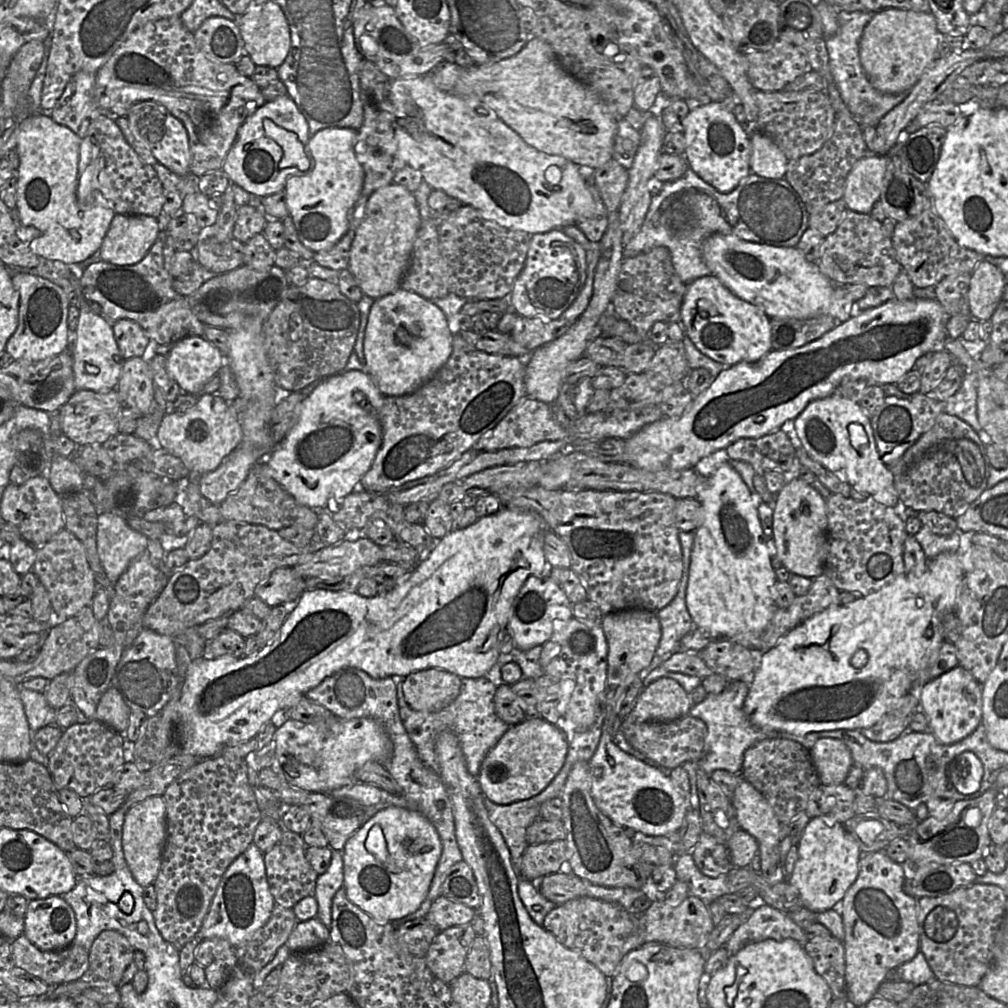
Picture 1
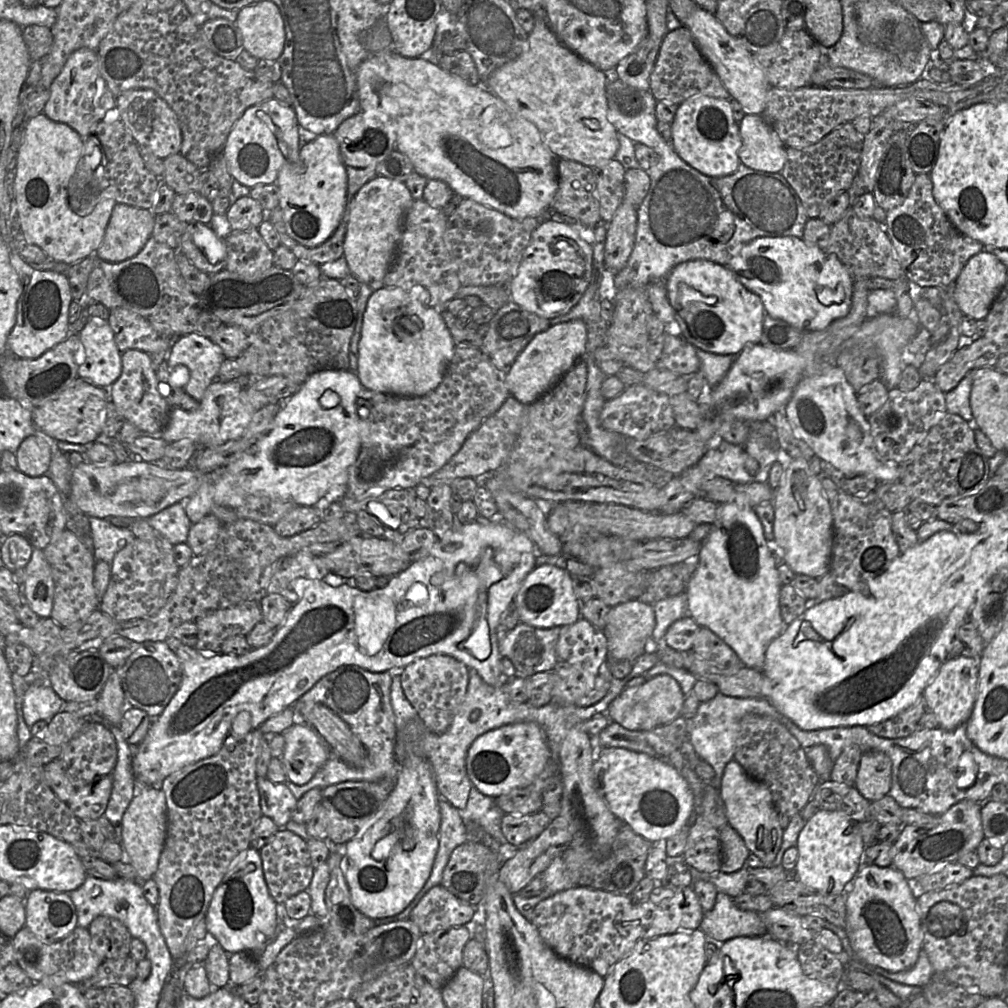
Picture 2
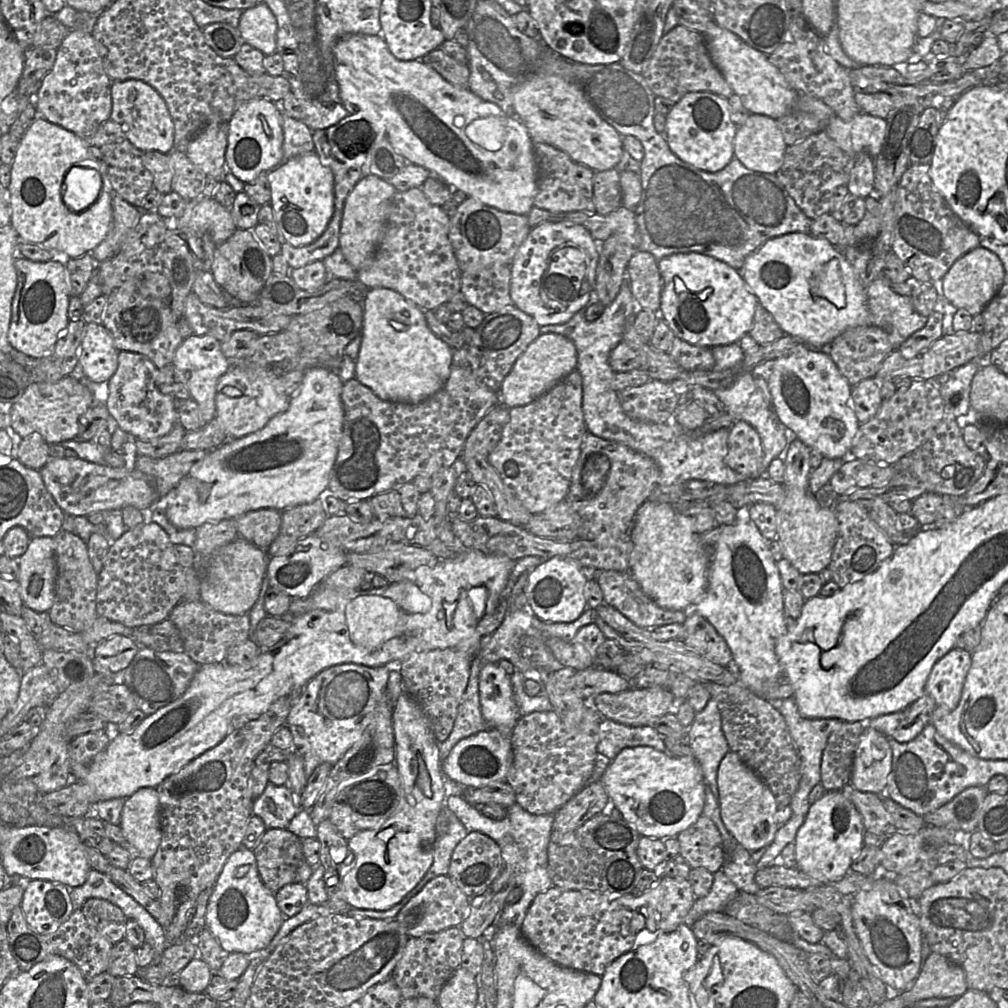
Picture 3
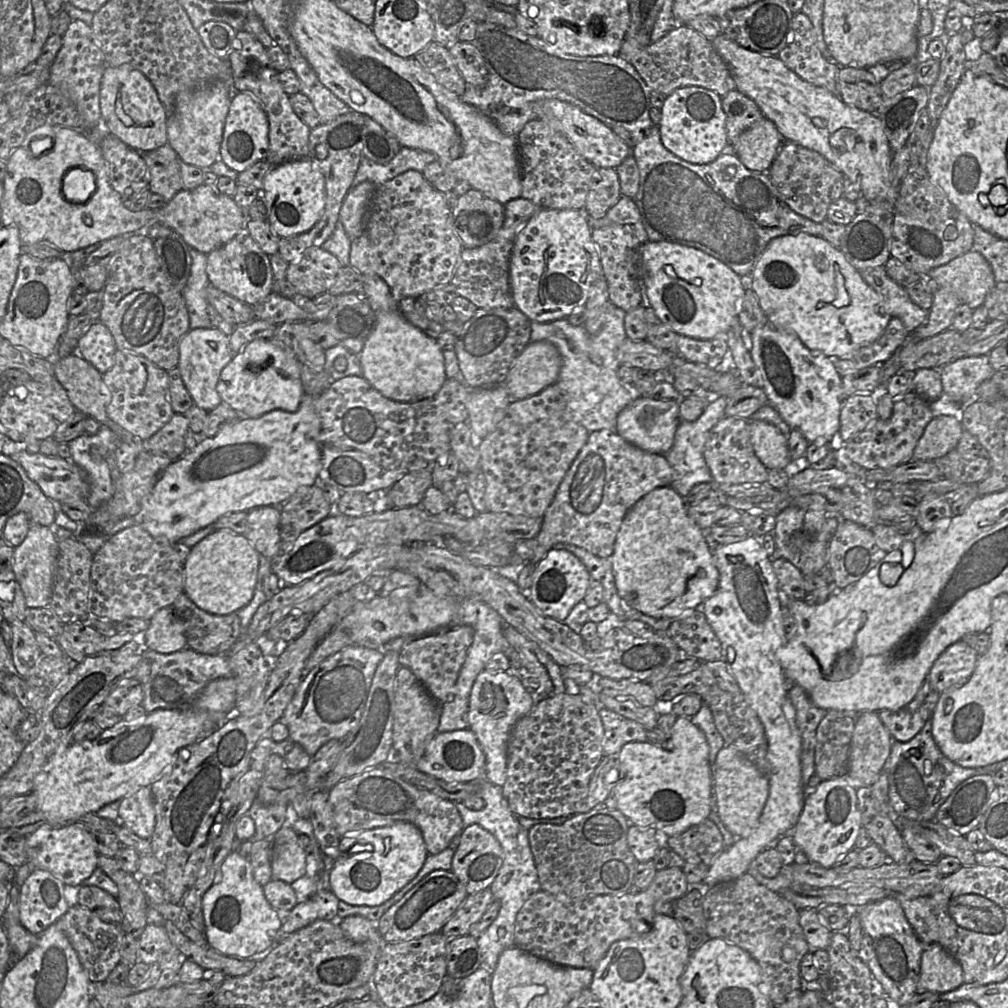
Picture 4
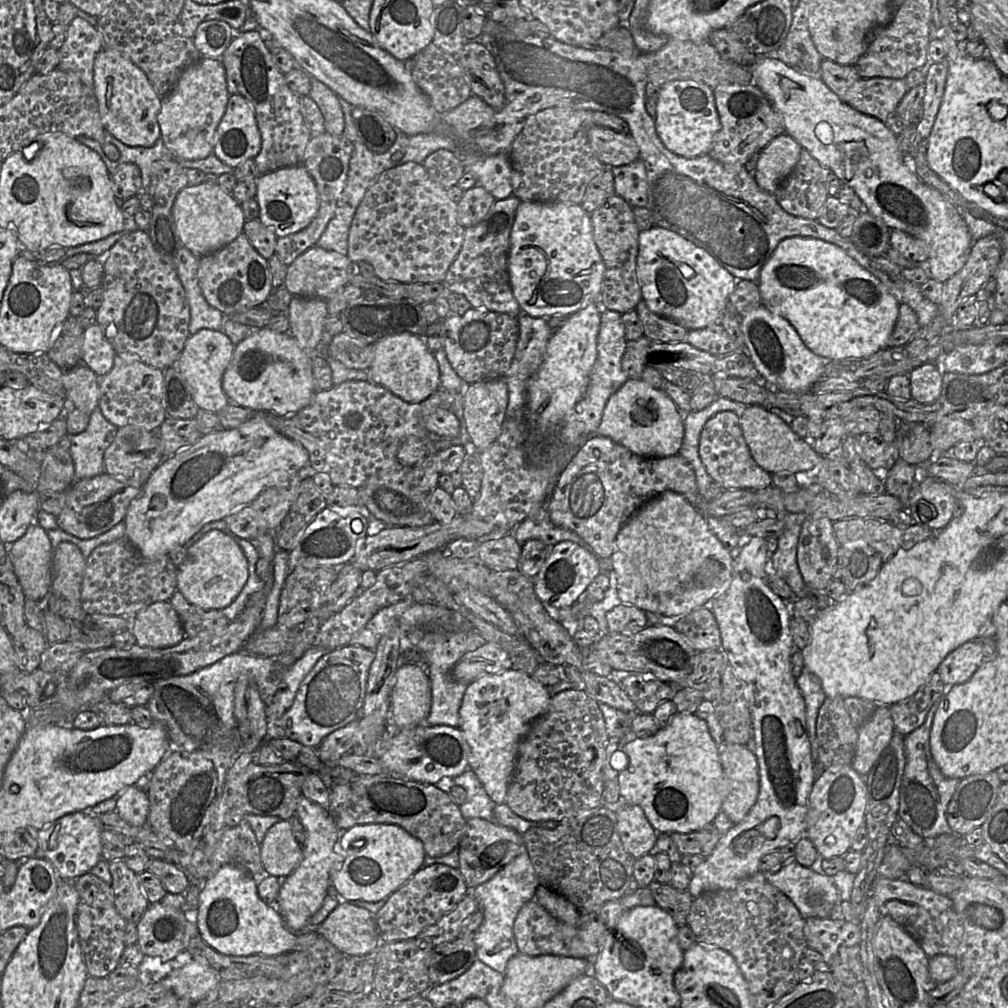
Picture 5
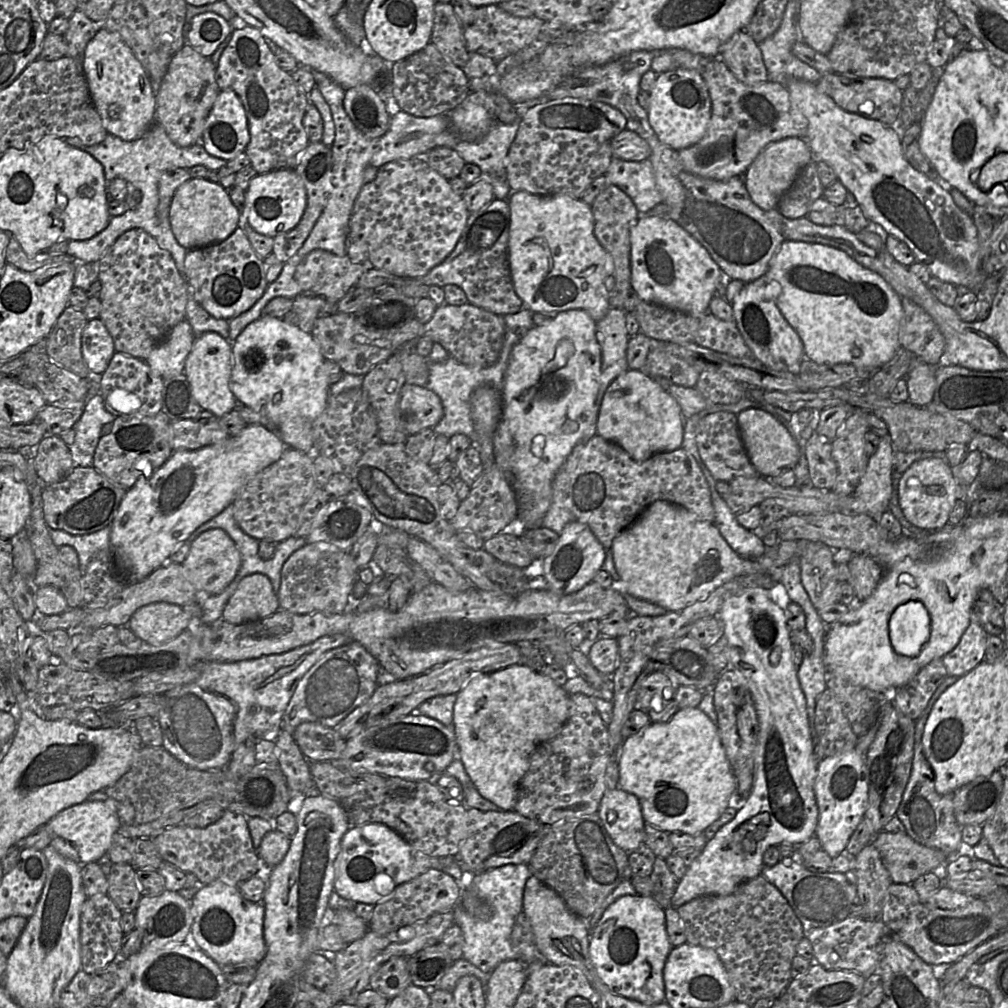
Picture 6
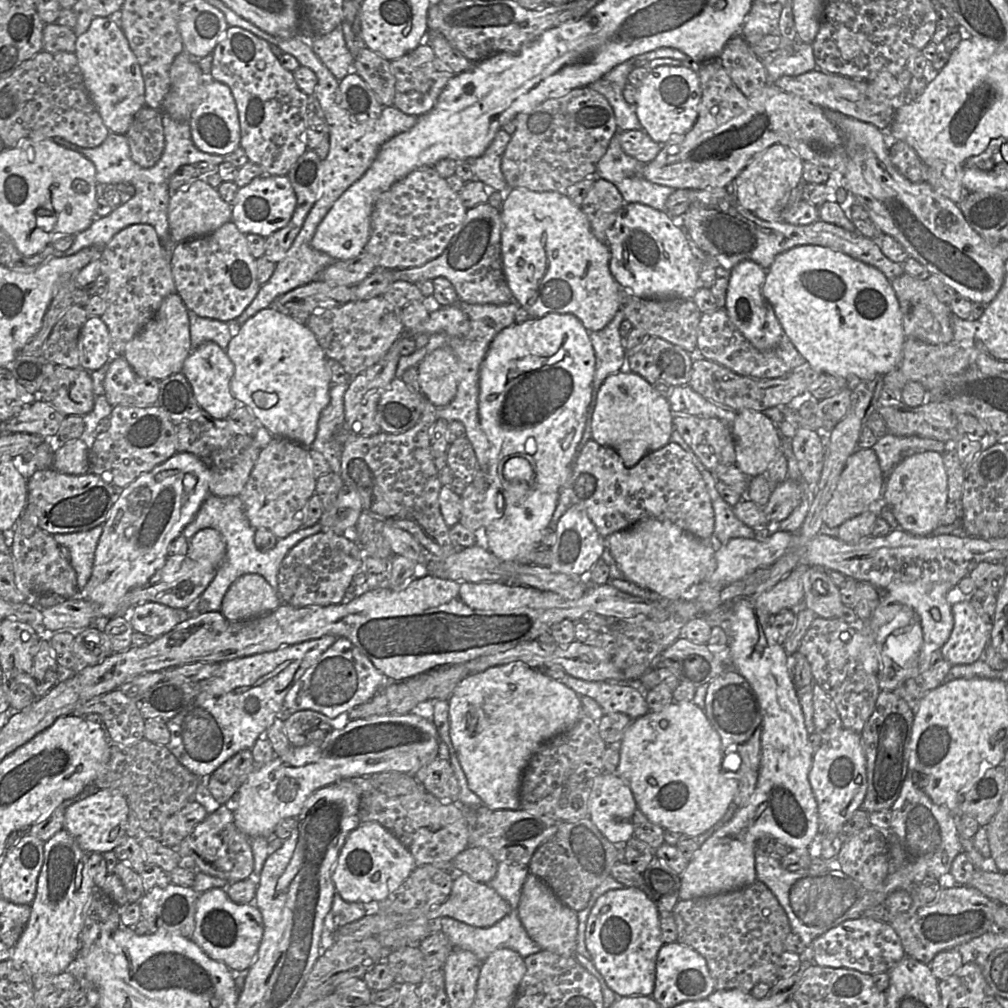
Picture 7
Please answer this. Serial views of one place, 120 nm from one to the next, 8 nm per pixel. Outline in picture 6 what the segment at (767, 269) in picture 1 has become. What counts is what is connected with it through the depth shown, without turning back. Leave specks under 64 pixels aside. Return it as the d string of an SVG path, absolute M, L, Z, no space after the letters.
M785 241L774 254L765 276L768 296L775 299L783 317L799 335L804 347L804 358L817 364L880 368L901 348L901 297L879 274L860 265L842 250L818 243Z

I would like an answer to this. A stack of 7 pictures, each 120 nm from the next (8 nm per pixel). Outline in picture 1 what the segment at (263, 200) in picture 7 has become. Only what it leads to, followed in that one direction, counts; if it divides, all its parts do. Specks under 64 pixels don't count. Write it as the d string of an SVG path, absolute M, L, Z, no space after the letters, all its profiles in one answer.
M324 128L309 140L312 154L309 172L305 175L289 176L285 184L286 203L300 241L313 252L327 250L334 246L349 228L349 210L358 200L364 183L365 172L353 151L357 130L352 128Z

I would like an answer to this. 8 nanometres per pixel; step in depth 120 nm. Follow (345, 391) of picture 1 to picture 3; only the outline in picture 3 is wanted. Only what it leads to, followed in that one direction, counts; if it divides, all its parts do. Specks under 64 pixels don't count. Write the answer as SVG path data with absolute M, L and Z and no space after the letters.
M311 367L305 371L305 375L299 390L291 397L288 409L274 416L259 431L246 435L242 438L227 440L222 445L208 451L207 456L196 464L191 471L171 490L165 497L159 498L157 508L163 508L167 519L179 529L196 529L208 522L218 522L225 519L236 519L239 516L260 509L275 509L279 512L293 508L301 504L311 503L318 499L327 490L331 469L335 463L339 443L342 437L344 408L341 399L344 382L335 371L325 367Z

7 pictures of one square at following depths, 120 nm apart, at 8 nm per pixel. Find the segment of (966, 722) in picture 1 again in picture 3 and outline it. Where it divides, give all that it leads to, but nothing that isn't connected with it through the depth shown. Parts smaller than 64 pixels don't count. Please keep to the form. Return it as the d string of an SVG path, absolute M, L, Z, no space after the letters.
M954 647L933 666L925 684L925 692L930 694L940 708L954 710L961 699L964 683L972 664L972 653Z

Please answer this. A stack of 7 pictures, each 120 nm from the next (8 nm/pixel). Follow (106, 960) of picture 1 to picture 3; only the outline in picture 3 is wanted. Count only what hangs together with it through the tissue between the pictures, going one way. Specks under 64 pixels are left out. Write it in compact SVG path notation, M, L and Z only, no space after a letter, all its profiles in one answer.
M90 898L81 910L89 925L113 945L125 939L128 918L118 906L104 899Z

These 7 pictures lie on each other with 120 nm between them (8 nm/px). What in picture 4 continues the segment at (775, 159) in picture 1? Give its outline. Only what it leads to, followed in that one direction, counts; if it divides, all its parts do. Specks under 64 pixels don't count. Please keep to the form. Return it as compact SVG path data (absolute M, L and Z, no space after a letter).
M763 118L746 129L732 149L749 170L767 172L782 144L783 139L774 122Z

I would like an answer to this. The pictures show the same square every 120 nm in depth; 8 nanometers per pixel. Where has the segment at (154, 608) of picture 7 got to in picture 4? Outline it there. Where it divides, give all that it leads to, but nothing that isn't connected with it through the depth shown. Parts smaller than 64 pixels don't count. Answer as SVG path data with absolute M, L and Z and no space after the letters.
M172 607L158 610L149 620L149 627L143 634L146 648L171 654L186 648L185 625Z

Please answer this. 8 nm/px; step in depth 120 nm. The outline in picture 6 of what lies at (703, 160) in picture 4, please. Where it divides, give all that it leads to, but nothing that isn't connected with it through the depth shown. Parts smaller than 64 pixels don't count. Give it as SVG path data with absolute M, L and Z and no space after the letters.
M675 68L659 73L650 91L647 114L657 137L668 147L679 151L699 142L711 118L711 99L700 72Z

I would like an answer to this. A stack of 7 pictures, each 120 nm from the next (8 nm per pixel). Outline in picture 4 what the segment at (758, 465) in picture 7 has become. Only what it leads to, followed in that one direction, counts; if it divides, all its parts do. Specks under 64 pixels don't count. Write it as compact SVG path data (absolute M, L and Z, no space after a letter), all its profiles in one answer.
M756 419L749 420L749 427L755 454L767 469L786 469L792 463L788 438L777 427Z

